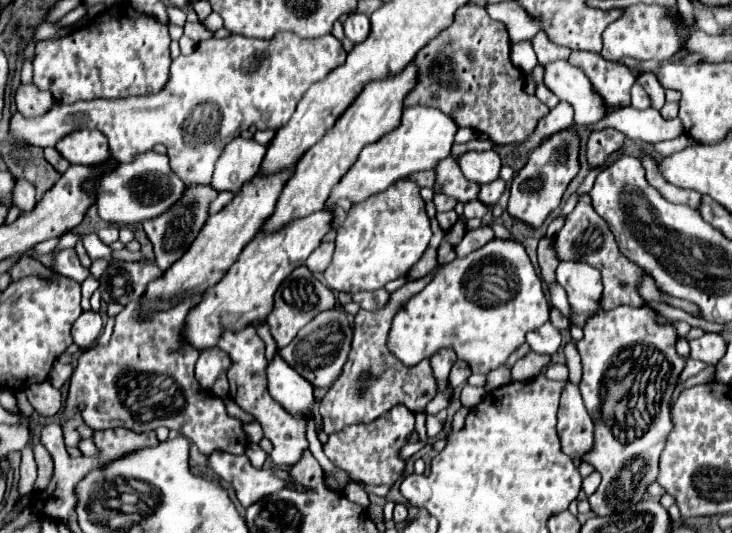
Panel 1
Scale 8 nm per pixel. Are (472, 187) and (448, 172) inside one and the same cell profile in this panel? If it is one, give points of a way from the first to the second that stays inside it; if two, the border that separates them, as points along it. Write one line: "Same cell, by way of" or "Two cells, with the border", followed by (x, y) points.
Same cell, by way of (470, 194), (464, 196), (456, 182)

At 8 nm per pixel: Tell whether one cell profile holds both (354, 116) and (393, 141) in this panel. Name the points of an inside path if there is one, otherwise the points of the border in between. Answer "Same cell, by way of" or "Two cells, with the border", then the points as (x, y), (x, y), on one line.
Two cells, with the border (345, 175), (352, 167), (352, 164), (358, 159), (364, 146), (377, 142), (384, 134), (388, 134), (388, 132), (391, 132), (400, 125), (405, 107)

